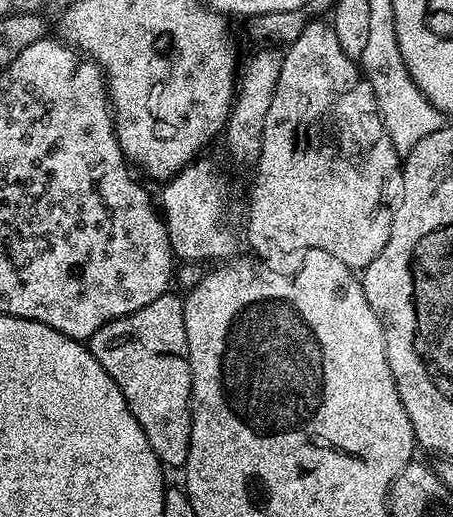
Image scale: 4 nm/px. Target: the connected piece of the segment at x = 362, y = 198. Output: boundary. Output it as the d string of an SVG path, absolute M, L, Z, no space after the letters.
M316 19L309 22L299 39L287 45L281 59L279 83L275 87L275 95L271 99L271 108L267 110L267 123L263 123L263 139L261 140L261 154L255 166L257 174L253 177L253 190L249 193L249 245L254 254L261 259L269 259L272 253L297 253L300 249L322 249L335 261L341 261L348 269L364 271L387 247L387 239L391 235L393 210L401 199L403 187L402 154L395 151L391 143L391 135L383 127L383 119L377 110L375 95L371 91L371 83L361 72L360 64L343 51L339 43L339 35L333 30L332 24L325 19Z

